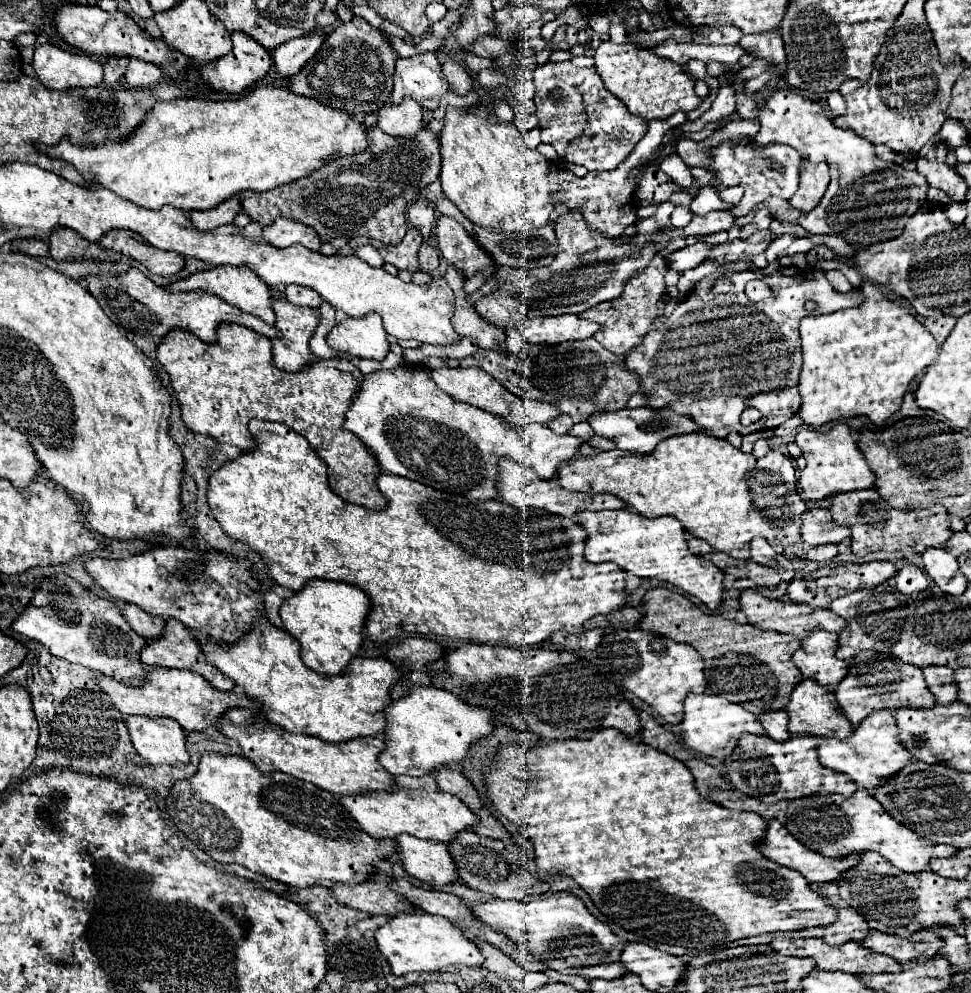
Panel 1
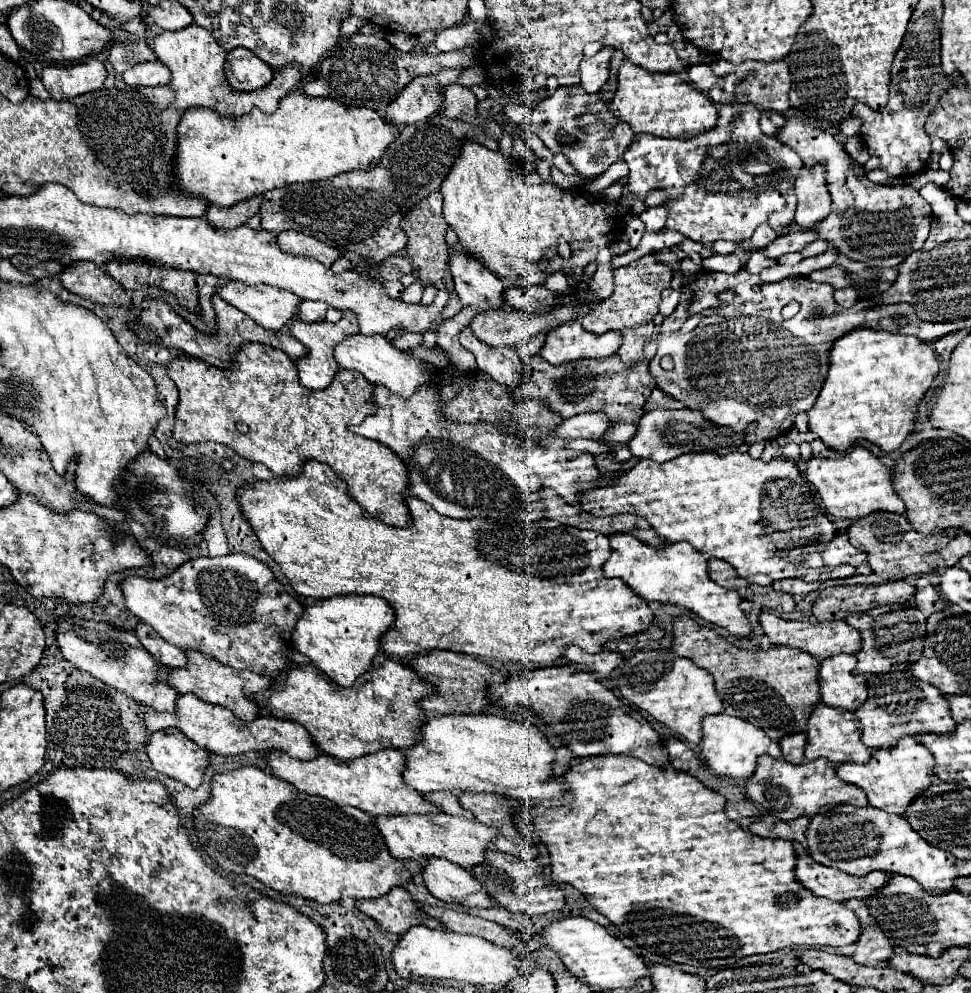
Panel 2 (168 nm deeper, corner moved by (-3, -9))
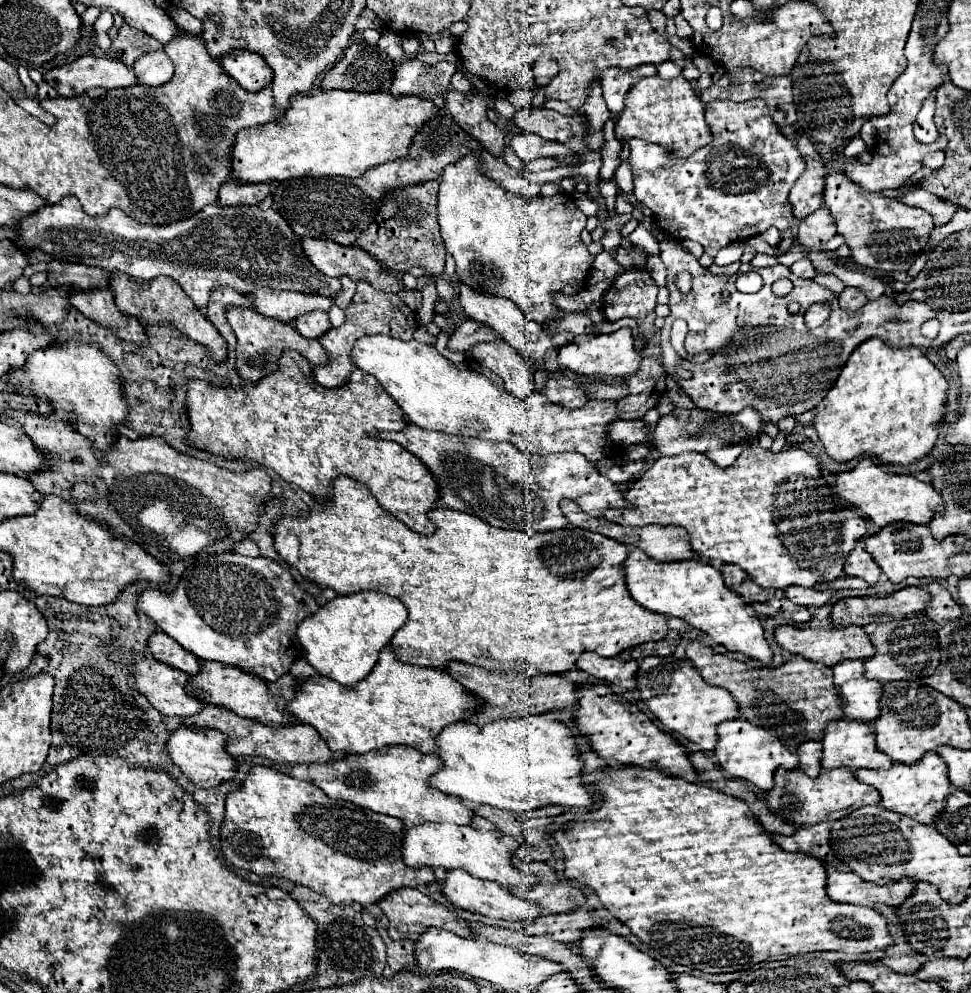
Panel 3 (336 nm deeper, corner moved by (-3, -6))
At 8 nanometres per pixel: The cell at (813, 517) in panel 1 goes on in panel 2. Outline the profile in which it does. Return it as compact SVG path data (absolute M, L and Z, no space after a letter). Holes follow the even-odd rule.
M839 533L833 543L827 543L825 549L823 549L823 559L829 567L837 567L837 565L853 565L853 567L859 567L867 555L865 553L859 553L857 547L853 547L847 539L845 533Z

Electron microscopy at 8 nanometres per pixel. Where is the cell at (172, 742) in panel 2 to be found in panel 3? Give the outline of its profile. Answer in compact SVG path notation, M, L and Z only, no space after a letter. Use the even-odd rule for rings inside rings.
M179 726L177 730L171 732L171 736L167 740L167 752L171 756L171 762L197 788L213 788L215 784L219 784L223 780L231 780L233 770L237 766L235 758L231 754L227 754L227 750L225 750L225 736L219 730L211 730L211 728L195 730L195 728Z

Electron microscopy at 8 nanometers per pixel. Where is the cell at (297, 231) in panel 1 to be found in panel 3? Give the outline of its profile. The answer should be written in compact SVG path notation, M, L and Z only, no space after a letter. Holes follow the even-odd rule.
M303 238L301 240L301 248L305 252L305 256L311 260L311 264L325 272L327 276L343 276L343 274L349 274L353 280L367 280L369 284L373 284L375 288L381 288L381 290L387 290L387 292L393 292L397 294L403 284L391 276L381 262L377 262L369 252L365 252L363 248L359 246L339 246L331 240L319 240L319 238Z

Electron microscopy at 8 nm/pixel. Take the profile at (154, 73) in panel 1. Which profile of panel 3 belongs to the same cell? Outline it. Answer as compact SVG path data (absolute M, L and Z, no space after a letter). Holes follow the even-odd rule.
M159 50L159 52L149 52L149 54L141 56L139 60L135 60L133 72L135 72L139 84L157 86L157 84L165 84L171 80L173 64L171 64L169 56L163 50Z

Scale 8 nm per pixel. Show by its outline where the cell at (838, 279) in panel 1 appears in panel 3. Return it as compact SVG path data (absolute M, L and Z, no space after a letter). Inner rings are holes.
M845 288L839 294L839 306L843 310L859 310L865 302L867 302L867 298L863 296L863 292L859 288Z

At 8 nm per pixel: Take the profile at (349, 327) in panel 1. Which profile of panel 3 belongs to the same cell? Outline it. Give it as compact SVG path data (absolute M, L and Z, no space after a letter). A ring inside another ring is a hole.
M385 334L359 338L353 344L351 360L359 370L375 376L407 418L423 428L491 442L505 440L515 444L521 452L527 452L527 456L579 452L587 456L589 462L597 462L607 456L623 454L619 444L611 444L605 438L605 426L617 418L615 400L589 400L575 410L549 402L541 392L519 400L505 390L497 374L475 360L453 364L429 344L415 340L403 342Z

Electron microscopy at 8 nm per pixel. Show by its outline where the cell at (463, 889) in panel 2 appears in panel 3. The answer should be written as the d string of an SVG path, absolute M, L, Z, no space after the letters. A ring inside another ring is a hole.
M447 870L441 892L445 894L445 898L447 898L453 906L463 908L463 910L471 910L471 912L479 912L479 914L485 914L485 916L491 916L491 918L533 922L535 918L539 918L539 916L543 914L541 908L539 908L535 902L517 898L517 896L513 896L507 888L503 888L503 886L495 884L495 882L487 882L487 880L475 878L475 876L471 876L469 872L463 872L463 870Z

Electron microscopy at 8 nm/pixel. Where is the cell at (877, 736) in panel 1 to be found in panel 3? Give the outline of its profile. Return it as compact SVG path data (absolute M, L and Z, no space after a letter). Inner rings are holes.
M935 752L923 754L923 758L919 758L915 764L893 762L891 768L887 770L859 768L855 770L855 778L879 790L881 794L879 804L883 808L909 816L921 824L931 824L931 820L935 820L935 816L943 810L943 800L951 792L951 782L947 780L947 766L943 764L943 758L937 756Z

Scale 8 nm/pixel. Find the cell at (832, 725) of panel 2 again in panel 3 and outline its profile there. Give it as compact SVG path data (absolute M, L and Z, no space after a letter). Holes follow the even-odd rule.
M831 720L825 726L823 732L823 758L821 758L821 766L823 768L839 768L839 766L847 766L851 770L857 768L875 768L875 770L885 770L891 766L891 758L885 756L883 752L879 752L875 748L875 732L871 728L869 722L859 722L859 720Z

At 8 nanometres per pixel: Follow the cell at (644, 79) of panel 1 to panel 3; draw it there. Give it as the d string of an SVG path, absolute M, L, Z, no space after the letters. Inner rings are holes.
M651 76L633 84L625 94L625 110L617 114L615 136L619 140L633 136L643 138L647 142L661 144L667 150L677 150L677 156L689 156L689 152L695 152L713 140L713 134L705 122L705 104L683 76L671 80Z

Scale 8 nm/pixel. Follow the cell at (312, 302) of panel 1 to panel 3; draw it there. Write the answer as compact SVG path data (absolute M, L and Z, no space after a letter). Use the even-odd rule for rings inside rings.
M315 310L315 312L305 312L295 320L295 328L305 336L305 338L319 338L323 332L327 332L327 328L331 328L329 324L329 316L323 310Z

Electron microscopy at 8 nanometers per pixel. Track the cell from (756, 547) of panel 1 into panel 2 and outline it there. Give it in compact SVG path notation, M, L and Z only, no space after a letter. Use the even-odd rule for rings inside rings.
M783 579L783 581L777 581L773 583L773 589L775 591L783 591L783 593L789 593L789 595L795 595L795 597L805 597L807 593L811 591L817 591L821 589L823 585L819 581L815 583L807 583L803 579Z

